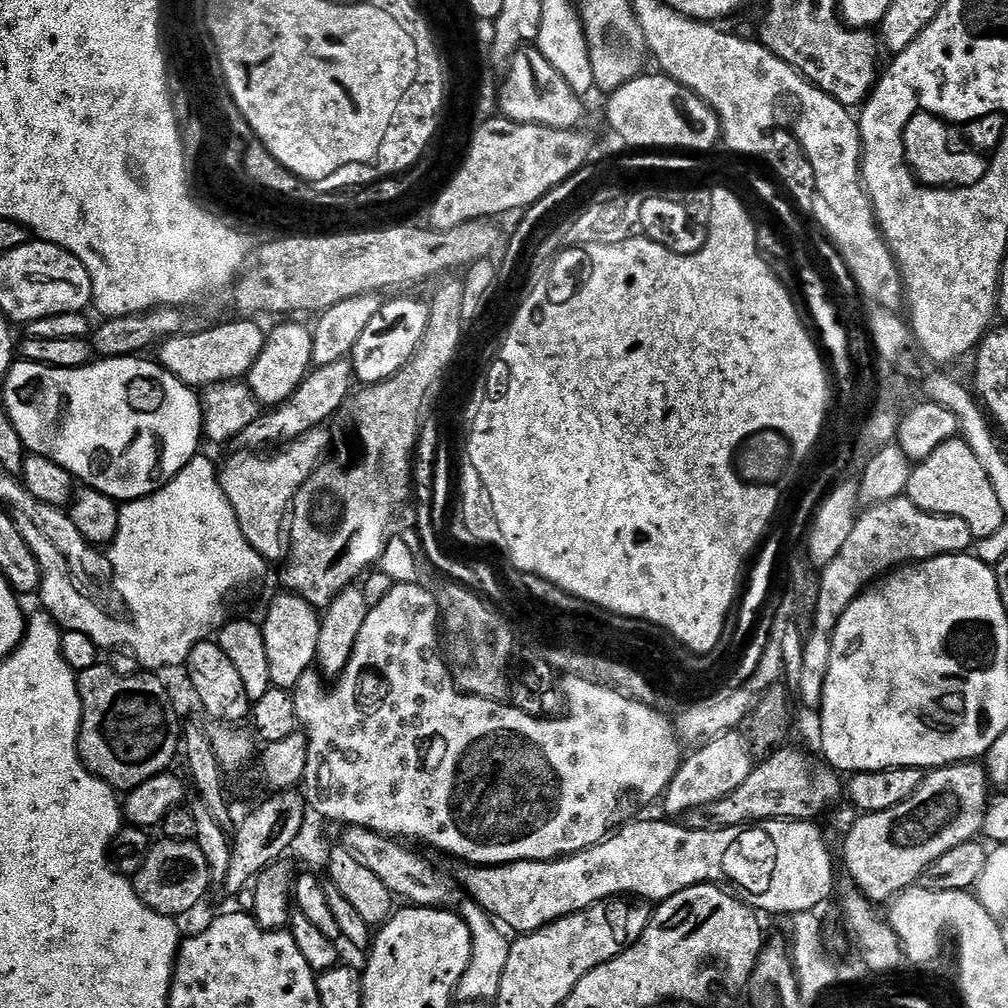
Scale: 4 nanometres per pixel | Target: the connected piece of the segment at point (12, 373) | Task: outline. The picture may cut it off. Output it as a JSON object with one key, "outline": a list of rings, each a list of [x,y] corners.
{"outline":[[[110,356],[97,359],[95,362],[81,368],[51,368],[45,364],[35,364],[23,358],[17,359],[10,371],[8,371],[7,378],[2,381],[2,388],[4,388],[2,407],[8,411],[10,422],[14,422],[14,430],[18,430],[18,438],[22,438],[25,449],[31,455],[45,456],[50,458],[50,462],[58,462],[58,466],[62,466],[81,485],[98,490],[110,497],[111,500],[117,502],[140,500],[144,496],[157,492],[163,484],[169,484],[197,456],[201,451],[200,440],[202,441],[204,430],[204,406],[197,389],[190,388],[182,383],[180,379],[174,374],[170,374],[155,359],[144,359],[148,358]]]}

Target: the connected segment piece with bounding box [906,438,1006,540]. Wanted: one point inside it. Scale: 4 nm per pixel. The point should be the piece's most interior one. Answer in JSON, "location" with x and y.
{"location":[951,482]}

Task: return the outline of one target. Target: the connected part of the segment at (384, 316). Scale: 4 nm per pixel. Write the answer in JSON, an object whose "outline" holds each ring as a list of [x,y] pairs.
{"outline":[[[408,296],[402,297],[401,300],[385,299],[378,314],[370,318],[366,330],[362,330],[362,338],[358,338],[354,346],[350,357],[353,377],[361,385],[371,386],[398,374],[398,370],[402,370],[402,366],[406,366],[418,350],[422,334],[426,334],[427,325],[428,306],[423,299],[411,300]]]}

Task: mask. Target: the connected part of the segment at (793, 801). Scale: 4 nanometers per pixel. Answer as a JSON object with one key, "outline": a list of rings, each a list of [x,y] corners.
{"outline":[[[792,746],[781,748],[770,759],[757,763],[746,778],[746,782],[742,782],[742,786],[738,786],[738,790],[734,790],[734,794],[687,813],[687,827],[694,830],[726,830],[727,828],[743,828],[745,824],[761,820],[812,820],[820,818],[816,816],[822,815],[839,796],[841,799],[842,780],[827,763],[817,760],[811,760],[806,753],[799,752]]]}

